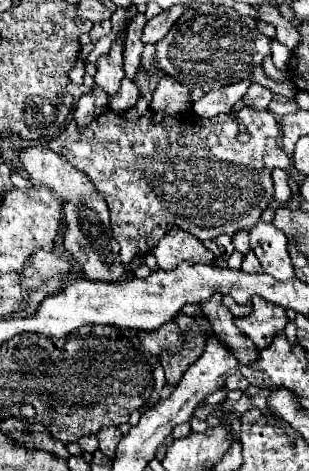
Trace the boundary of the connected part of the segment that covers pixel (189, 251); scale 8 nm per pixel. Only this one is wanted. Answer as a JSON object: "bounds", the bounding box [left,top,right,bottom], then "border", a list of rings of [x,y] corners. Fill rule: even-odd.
{"bounds":[152,225,214,271],"border":[[[176,225],[170,227],[160,241],[156,241],[152,253],[158,259],[158,267],[166,271],[174,269],[176,261],[206,263],[206,265],[214,263],[214,253],[206,249],[200,239],[178,229]]]}

